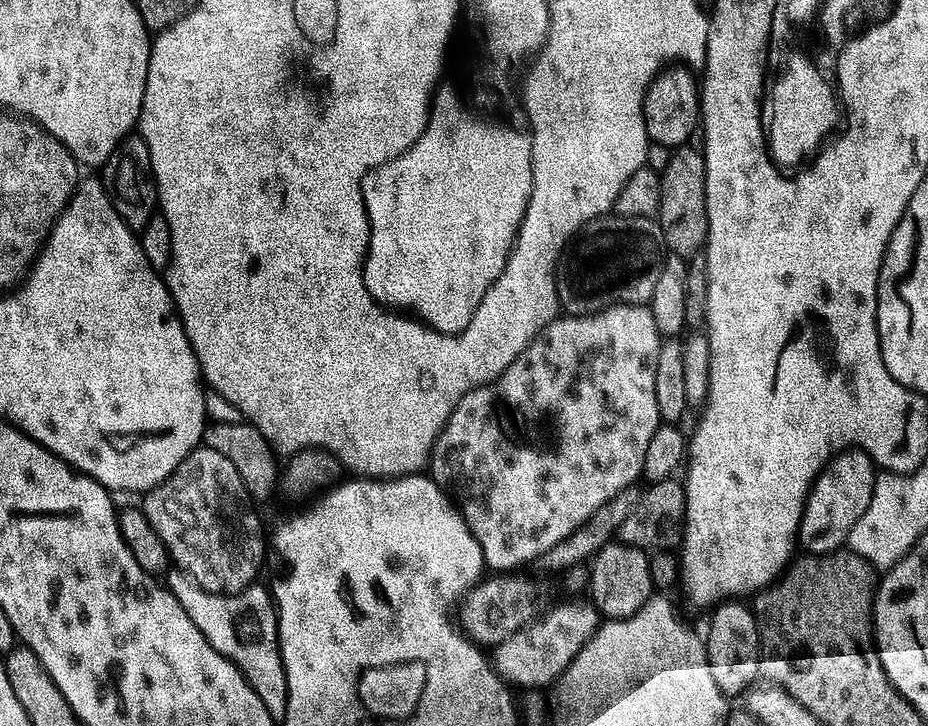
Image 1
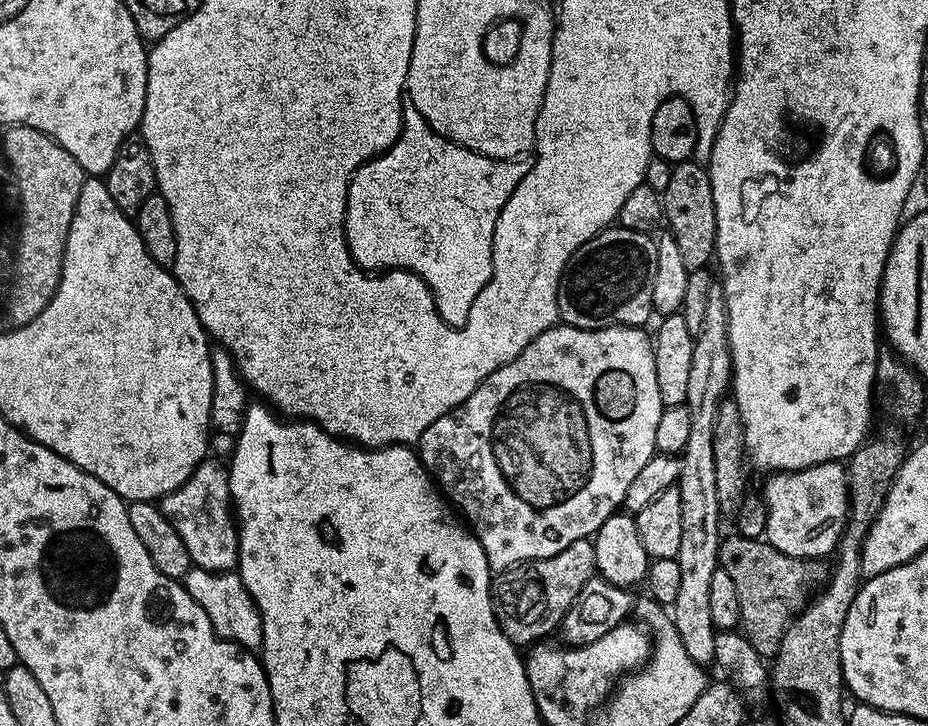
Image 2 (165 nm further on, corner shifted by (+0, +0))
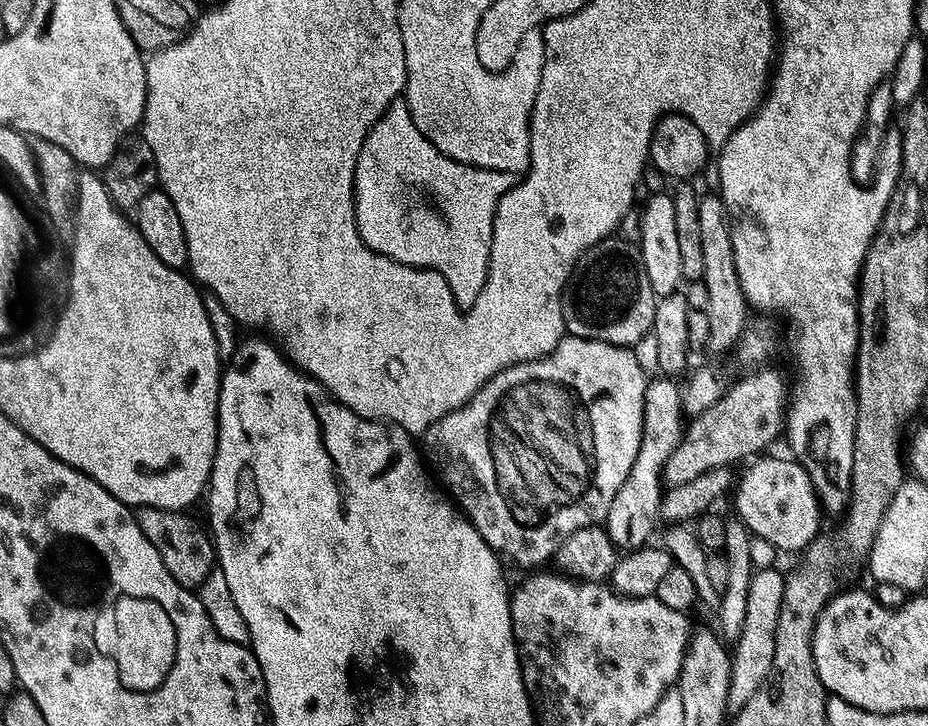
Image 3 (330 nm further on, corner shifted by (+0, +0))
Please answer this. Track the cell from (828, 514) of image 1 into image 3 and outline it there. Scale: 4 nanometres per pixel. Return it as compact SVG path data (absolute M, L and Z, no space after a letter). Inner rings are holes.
M764 454L753 459L747 465L749 468L745 470L744 477L741 480L739 477L734 488L737 512L735 515L740 522L745 524L751 535L766 538L766 541L772 543L781 553L793 552L793 554L799 554L808 547L811 540L821 535L820 512L822 513L822 500L818 495L817 485L816 488L812 485L811 474L804 469L807 467L799 459L787 458L788 460L783 460L780 456L768 455L772 454Z

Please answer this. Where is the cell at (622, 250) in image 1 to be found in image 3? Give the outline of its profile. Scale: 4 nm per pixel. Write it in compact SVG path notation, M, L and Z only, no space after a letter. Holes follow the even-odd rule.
M600 240L582 253L564 287L562 318L567 335L636 346L652 331L657 299L654 290L650 290L639 247L631 240Z

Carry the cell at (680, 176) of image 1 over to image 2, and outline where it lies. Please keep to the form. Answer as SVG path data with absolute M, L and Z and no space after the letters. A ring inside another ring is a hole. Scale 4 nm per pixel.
M691 159L671 165L670 182L662 193L666 228L678 244L678 254L682 254L682 262L688 273L708 268L716 254L716 207L712 180L707 167L703 163L696 163L695 159Z

